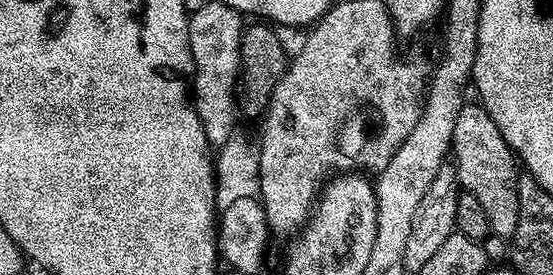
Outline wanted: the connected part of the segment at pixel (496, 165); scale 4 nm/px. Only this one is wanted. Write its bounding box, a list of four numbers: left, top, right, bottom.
[452,103,520,238]

